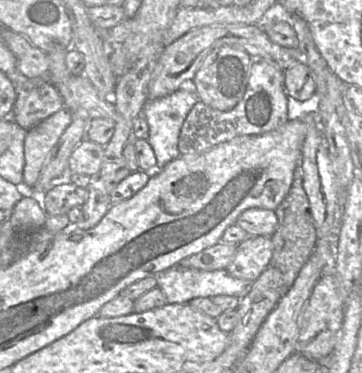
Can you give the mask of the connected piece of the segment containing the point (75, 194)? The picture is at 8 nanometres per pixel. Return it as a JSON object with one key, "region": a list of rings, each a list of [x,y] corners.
{"region":[[[66,179],[54,183],[45,193],[44,211],[47,215],[67,214],[71,208],[85,203],[87,189],[76,186]]]}

